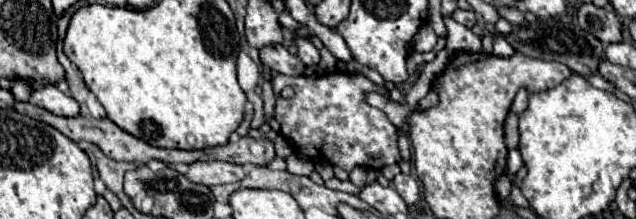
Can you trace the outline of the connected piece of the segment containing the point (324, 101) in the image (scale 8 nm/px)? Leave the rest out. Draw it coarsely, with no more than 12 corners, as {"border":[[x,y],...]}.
{"border":[[363,74],[273,80],[295,150],[351,172],[401,160]]}

